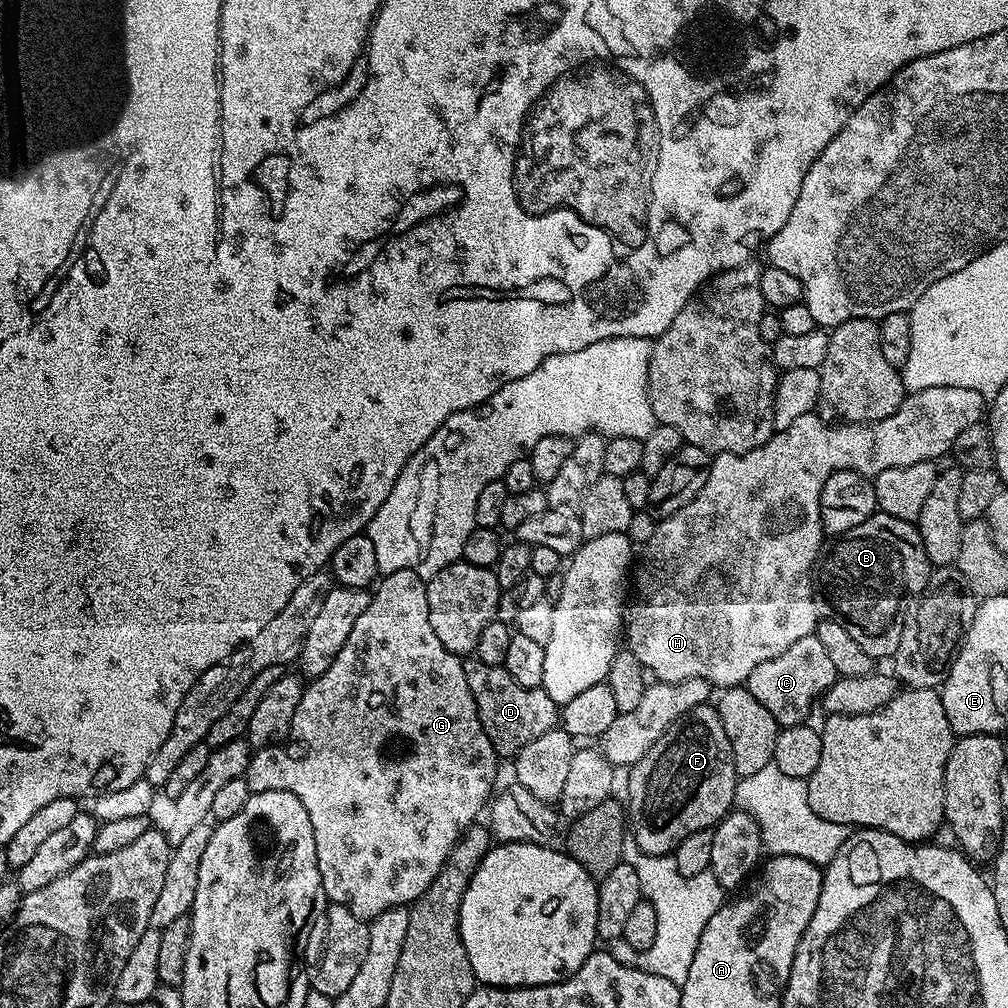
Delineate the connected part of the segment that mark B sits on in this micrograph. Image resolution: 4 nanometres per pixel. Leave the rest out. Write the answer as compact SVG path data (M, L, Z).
M877 511L870 518L866 518L862 526L854 526L854 530L839 533L833 540L836 541L827 545L814 569L819 591L820 588L824 591L824 596L832 607L831 615L844 623L846 630L850 630L850 635L862 645L866 654L874 658L895 657L908 607L916 603L934 571L934 565L928 561L928 555L922 546L920 529L913 521L899 520Z

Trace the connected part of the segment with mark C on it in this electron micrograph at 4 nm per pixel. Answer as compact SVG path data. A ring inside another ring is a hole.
M816 635L798 638L790 650L782 650L774 658L754 666L749 674L746 687L770 714L774 714L776 723L789 728L795 724L803 724L809 719L812 707L817 707L818 701L826 690L838 679L834 670L834 662L826 655L822 642L818 642Z

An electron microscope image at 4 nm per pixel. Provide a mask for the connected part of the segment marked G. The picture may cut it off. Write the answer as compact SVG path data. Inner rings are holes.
M409 568L387 573L375 585L371 598L370 606L366 606L366 610L358 614L358 622L354 622L354 630L350 630L350 638L346 638L346 646L338 650L338 658L334 658L330 670L315 677L305 687L302 702L298 702L298 710L294 710L294 722L288 735L279 746L253 751L246 773L252 793L282 790L294 794L302 802L302 806L306 806L306 814L310 814L310 826L314 826L318 874L322 874L325 897L333 904L346 906L350 914L358 914L358 918L369 922L391 908L410 906L426 891L430 882L438 878L440 868L446 862L452 847L460 841L460 835L477 823L479 816L476 815L479 812L481 815L491 801L494 795L492 783L496 780L498 763L494 746L478 718L474 694L470 694L470 686L466 686L464 660L457 653L446 650L446 646L442 646L442 638L434 634L434 626L430 626L428 585L425 577ZM392 736L412 736L412 756L408 756L404 764L400 764L400 760L392 764L392 756L384 756L384 752L380 752L380 748L384 748L384 740L392 740Z

